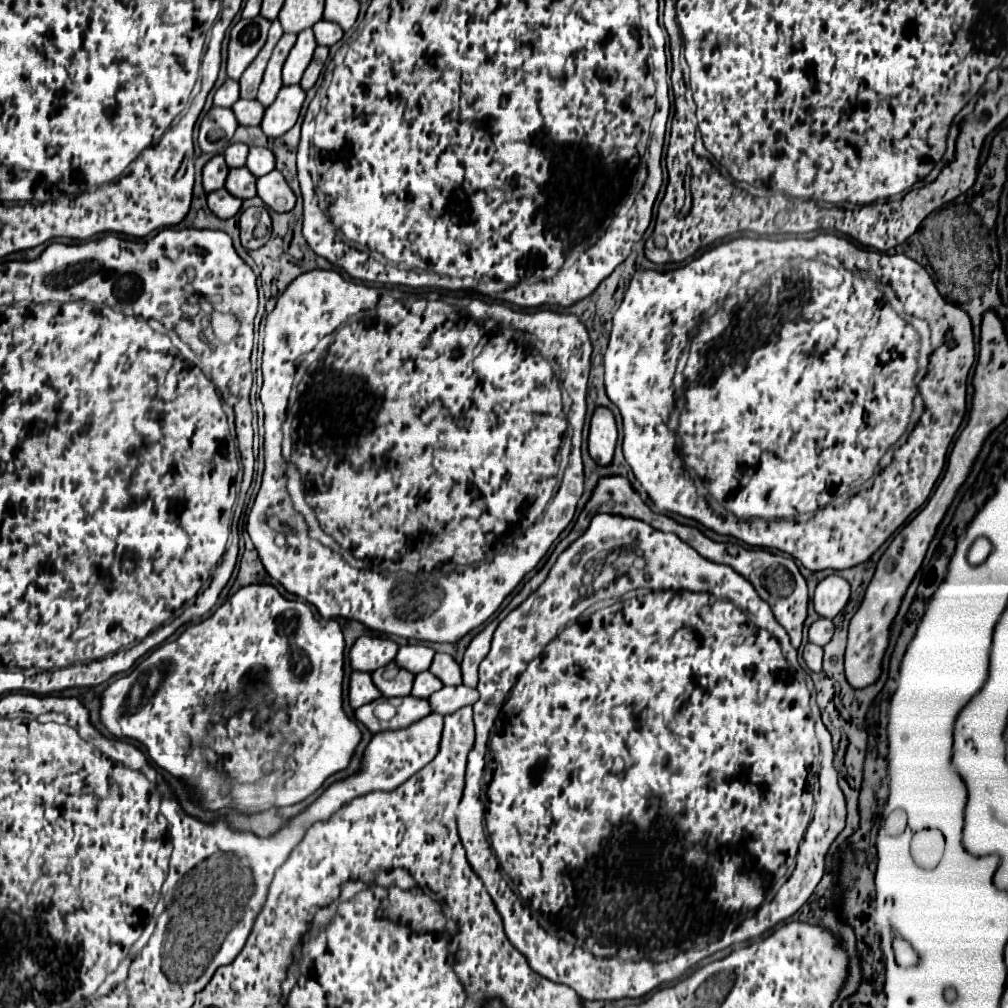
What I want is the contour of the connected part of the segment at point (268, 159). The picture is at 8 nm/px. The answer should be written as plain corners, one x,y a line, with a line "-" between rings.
250,148
246,168
256,176
264,176
274,170
274,154
268,148

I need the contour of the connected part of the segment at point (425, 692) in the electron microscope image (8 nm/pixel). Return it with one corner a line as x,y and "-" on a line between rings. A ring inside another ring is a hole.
420,672
414,678
414,686
412,686
412,696
416,698
428,698
430,694
434,694
436,690
440,690
444,684
430,672

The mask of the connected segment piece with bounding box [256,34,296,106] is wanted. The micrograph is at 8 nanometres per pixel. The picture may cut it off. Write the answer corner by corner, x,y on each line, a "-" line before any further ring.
284,34
278,40
278,44
276,44
272,56
270,56
270,62
266,66
262,84
258,88
258,98
256,100
260,100
262,106
270,106
274,102
278,90
282,88
282,74
280,74
282,72
282,64
286,60
290,48
294,46
294,42
296,42
296,36
294,34

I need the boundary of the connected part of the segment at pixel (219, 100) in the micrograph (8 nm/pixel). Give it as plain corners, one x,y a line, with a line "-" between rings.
226,80
214,94
214,106
224,106
230,108
238,100
238,82
236,80

